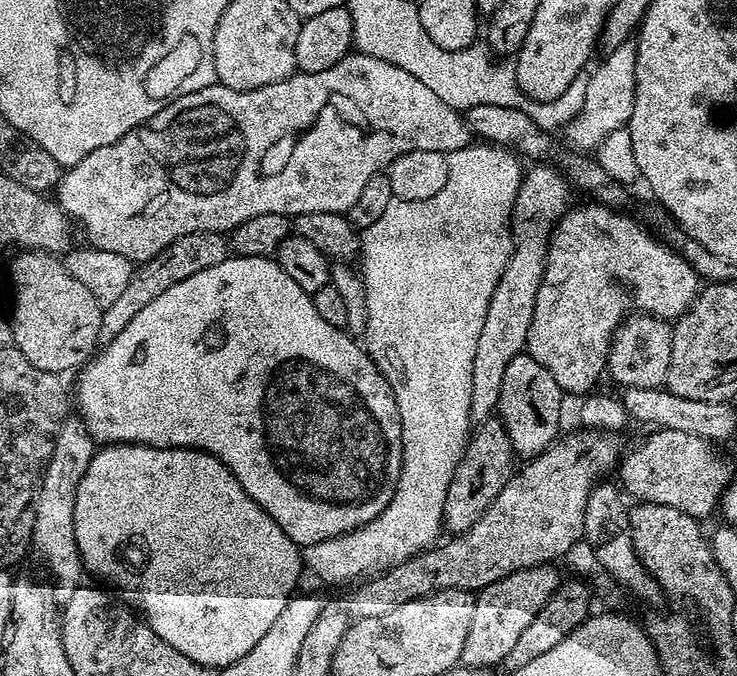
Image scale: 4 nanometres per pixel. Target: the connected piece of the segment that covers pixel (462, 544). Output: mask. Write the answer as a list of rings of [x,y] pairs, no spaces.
[[[580,430],[561,435],[552,441],[545,452],[539,452],[527,462],[515,469],[508,477],[501,492],[478,522],[460,535],[453,535],[443,542],[437,543],[419,556],[411,556],[406,562],[396,564],[387,572],[381,572],[365,579],[365,584],[357,583],[352,593],[338,604],[339,611],[345,612],[353,621],[366,618],[380,618],[390,614],[402,602],[414,602],[432,592],[444,592],[447,588],[479,590],[490,586],[490,582],[498,582],[498,578],[506,578],[506,574],[514,574],[523,568],[533,568],[539,564],[552,562],[555,556],[564,558],[575,543],[584,535],[584,511],[593,488],[605,479],[608,471],[615,469],[622,459],[620,440],[612,430]]]

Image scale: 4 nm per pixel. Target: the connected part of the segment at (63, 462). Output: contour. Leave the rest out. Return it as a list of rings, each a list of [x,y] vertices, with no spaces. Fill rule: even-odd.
[[[69,418],[64,421],[62,430],[56,439],[54,454],[48,463],[48,469],[42,482],[38,498],[38,514],[34,518],[32,548],[40,551],[46,567],[56,579],[55,591],[66,598],[78,586],[76,580],[82,573],[80,551],[74,538],[74,498],[78,498],[78,482],[90,466],[94,455],[94,441],[79,419]]]

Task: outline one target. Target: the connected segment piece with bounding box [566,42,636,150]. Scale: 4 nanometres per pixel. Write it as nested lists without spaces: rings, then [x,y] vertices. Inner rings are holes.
[[[632,42],[611,49],[608,57],[587,77],[586,98],[582,102],[580,112],[567,121],[568,140],[573,149],[596,150],[600,143],[615,128],[623,128],[628,123],[634,106],[634,90],[636,89],[636,45]]]

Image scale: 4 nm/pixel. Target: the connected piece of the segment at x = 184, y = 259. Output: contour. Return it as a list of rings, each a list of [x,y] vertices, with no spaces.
[[[219,232],[186,234],[182,238],[170,242],[170,246],[166,246],[166,250],[162,250],[160,255],[155,256],[152,260],[143,261],[133,271],[126,290],[122,290],[122,295],[114,298],[114,302],[110,302],[103,309],[101,337],[105,341],[110,341],[118,334],[122,334],[122,330],[126,330],[126,322],[131,322],[134,314],[138,314],[138,310],[145,308],[149,302],[154,302],[154,298],[158,298],[158,294],[162,294],[162,290],[170,290],[170,286],[178,286],[178,282],[182,282],[202,270],[210,270],[210,266],[218,266],[218,262],[228,259],[229,255],[229,241]]]

